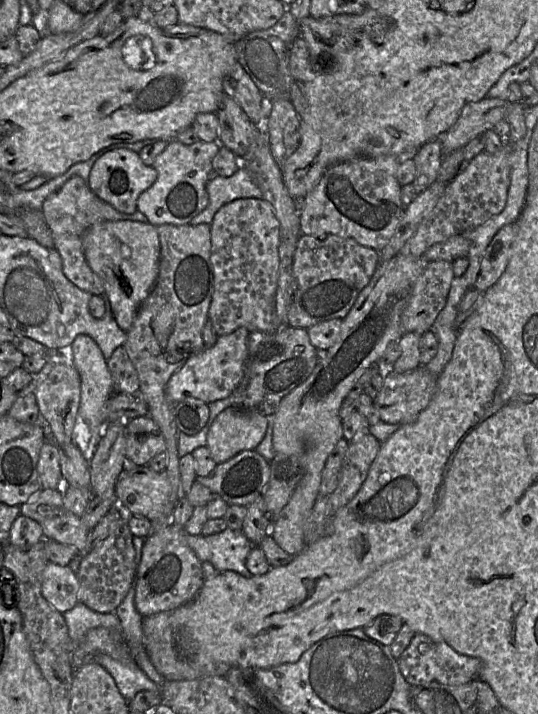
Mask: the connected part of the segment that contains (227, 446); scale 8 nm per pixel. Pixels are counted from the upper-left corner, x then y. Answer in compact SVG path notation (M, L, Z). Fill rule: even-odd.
M239 406L223 410L207 434L207 447L217 464L245 450L254 450L263 440L268 417Z

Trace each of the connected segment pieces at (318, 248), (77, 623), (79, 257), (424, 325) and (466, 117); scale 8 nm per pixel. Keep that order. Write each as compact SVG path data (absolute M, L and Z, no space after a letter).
M301 234L293 255L292 301L286 324L308 329L322 321L345 318L378 265L379 252L353 238Z
M78 602L71 610L63 613L70 638L79 643L94 628L104 627L121 631L120 620L115 614L100 613Z
M71 177L57 192L43 203L41 211L51 231L56 249L62 259L65 276L78 288L92 295L103 295L105 288L96 273L90 268L83 249L83 235L95 224L104 221L101 213L101 200L80 177Z
M437 260L426 263L401 315L404 334L415 332L423 335L430 330L446 305L454 277L453 262Z
M484 98L466 104L454 125L438 139L442 143L443 156L463 149L472 139L485 134L496 123L505 120L509 106L508 100L499 98Z

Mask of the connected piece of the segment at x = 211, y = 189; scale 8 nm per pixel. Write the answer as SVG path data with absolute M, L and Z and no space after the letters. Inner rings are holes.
M240 166L230 177L212 175L206 184L207 207L189 222L191 225L211 224L216 212L225 204L240 198L263 199L262 192L250 172Z

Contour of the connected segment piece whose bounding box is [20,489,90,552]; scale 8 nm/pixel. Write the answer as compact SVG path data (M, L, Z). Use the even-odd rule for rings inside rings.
M41 489L20 506L20 511L41 525L47 539L73 546L78 552L86 547L90 530L80 517L64 507L63 496L59 491Z

